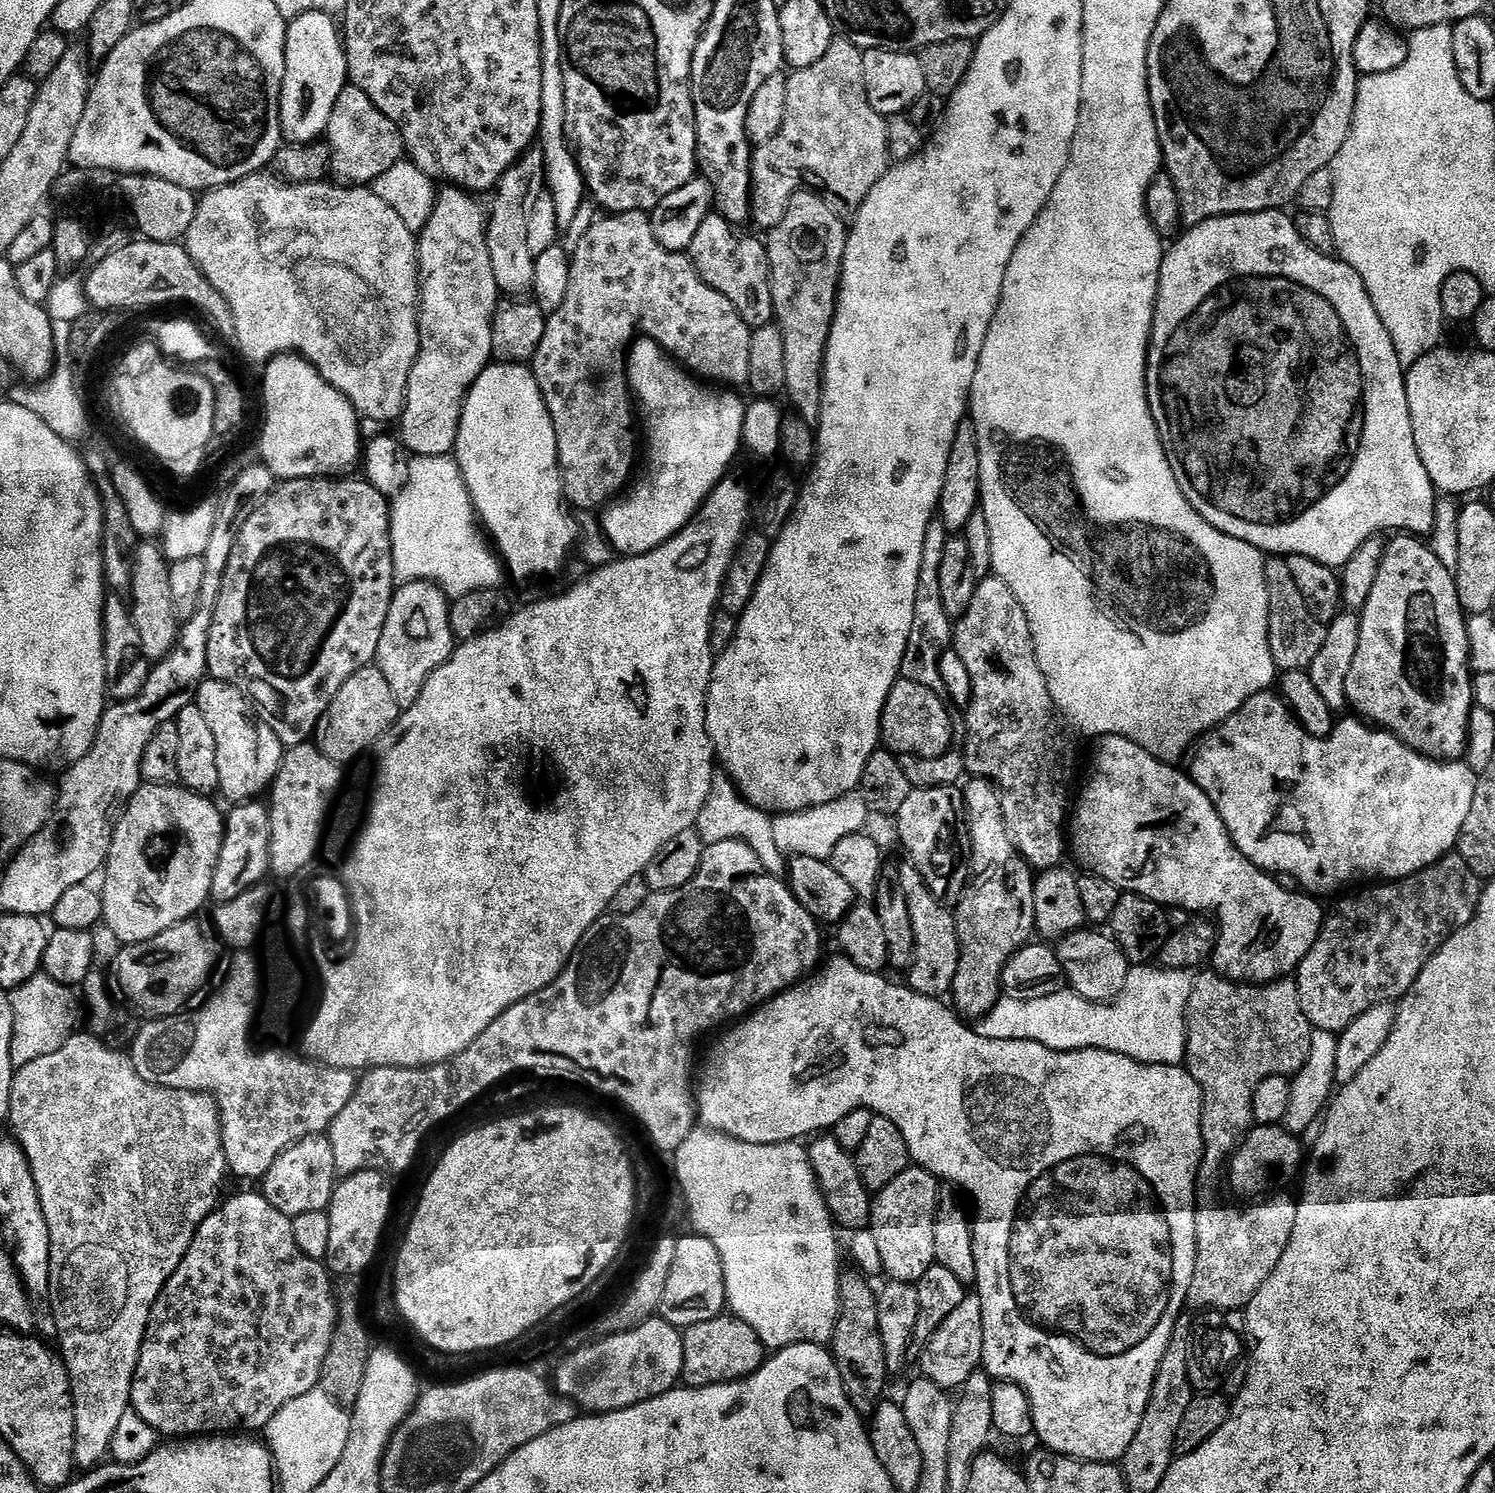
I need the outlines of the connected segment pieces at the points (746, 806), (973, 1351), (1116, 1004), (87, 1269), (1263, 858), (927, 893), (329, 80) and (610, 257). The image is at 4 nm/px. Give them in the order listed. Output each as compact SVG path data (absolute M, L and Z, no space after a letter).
M722 770L717 771L712 778L710 794L707 796L706 805L702 806L696 819L694 830L707 846L714 842L741 840L754 850L763 868L779 880L784 880L788 874L787 857L778 850L774 837L774 826L771 817L754 807L739 793L731 777Z
M975 1294L965 1295L962 1306L958 1306L958 1310L954 1310L954 1314L950 1314L942 1326L938 1326L936 1333L919 1351L923 1379L933 1380L939 1388L945 1390L963 1388L966 1378L970 1378L970 1374L981 1367L984 1359L982 1306L978 1297Z
M1132 966L1120 993L1107 1002L1087 1000L1071 990L1029 1000L1001 995L1000 1001L980 1017L975 1030L982 1038L1038 1042L1059 1052L1097 1048L1126 1054L1143 1064L1180 1066L1186 1060L1188 1003L1193 979L1189 970Z
M72 1035L62 1046L62 1050L54 1050L54 1054L46 1054L46 1058L34 1058L30 1066L15 1069L8 1116L16 1126L15 1137L30 1162L42 1214L50 1230L52 1257L50 1283L46 1286L46 1292L52 1295L52 1316L56 1319L56 1332L60 1335L58 1352L68 1368L68 1381L72 1384L72 1405L76 1419L76 1462L81 1469L84 1467L84 1470L88 1470L99 1465L109 1455L114 1430L118 1430L122 1414L130 1411L132 1379L136 1373L136 1363L140 1357L140 1348L144 1345L144 1332L148 1329L148 1319L154 1302L159 1298L168 1279L178 1270L186 1250L190 1250L196 1231L217 1207L221 1199L220 1186L224 1182L224 1172L226 1176L229 1167L228 1160L224 1157L224 1143L220 1133L222 1112L209 1093L163 1088L146 1082L146 1078L136 1072L131 1055L108 1047L99 1036L80 1035Z
M1265 690L1259 692L1257 696L1252 696L1230 719L1224 720L1217 728L1207 733L1191 753L1191 756L1193 755L1192 768L1190 767L1192 780L1208 795L1210 802L1214 802L1230 838L1236 843L1236 849L1250 863L1269 874L1292 875L1301 889L1312 894L1336 892L1347 884L1363 885L1365 882L1405 880L1415 872L1438 863L1442 857L1449 855L1455 849L1458 838L1462 834L1462 822L1466 822L1466 814L1470 814L1470 802L1474 802L1478 773L1467 763L1430 760L1426 756L1421 756L1413 748L1408 748L1391 732L1377 730L1360 718L1351 719L1341 719L1331 736L1323 738L1311 736L1296 719L1283 696L1275 691Z
M911 866L900 868L900 885L906 898L906 906L910 906L910 926L914 930L914 948L912 962L906 969L907 987L918 994L933 998L944 998L951 993L954 986L954 974L958 974L960 947L956 937L956 918L948 912L936 895L924 885L920 871Z
M307 12L288 25L286 34L286 74L280 95L280 131L285 141L310 144L328 131L330 114L338 94L349 83L348 59L341 29L327 12Z
M617 212L605 215L605 217L605 220L594 221L581 234L580 241L576 244L576 249L571 249L569 286L567 287L565 301L562 302L555 313L547 317L546 334L542 334L542 342L538 345L538 350L530 362L532 373L538 382L538 390L542 390L542 398L546 402L546 410L554 422L554 434L558 442L560 481L564 487L564 499L576 510L597 510L596 508L600 507L600 509L603 509L629 483L628 475L631 474L632 463L636 460L636 436L632 433L634 400L630 395L628 387L626 345L629 345L637 333L639 333L636 332L639 328L644 331L641 333L645 337L663 342L666 345L667 351L674 354L675 359L681 365L692 366L688 364L696 364L696 368L694 367L695 375L703 378L705 381L719 382L724 386L736 386L732 384L744 386L747 385L748 375L750 374L750 338L752 337L753 329L749 328L746 321L742 318L742 314L738 314L738 310L734 310L734 306L730 306L728 299L722 298L722 294L718 294L718 290L714 290L710 286L706 286L706 282L702 282L702 278L696 273L696 267L692 265L691 260L688 259L685 253L666 250L666 246L662 246L658 242L658 238L654 238L654 230L652 229L649 213Z

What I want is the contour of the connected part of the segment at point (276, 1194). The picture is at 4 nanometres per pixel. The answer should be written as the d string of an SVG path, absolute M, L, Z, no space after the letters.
M327 1134L307 1136L292 1144L282 1154L278 1154L278 1158L274 1158L274 1166L270 1166L270 1170L266 1170L262 1178L262 1194L266 1202L274 1206L274 1210L290 1217L327 1212L332 1191L338 1183L335 1172L334 1146L330 1146Z

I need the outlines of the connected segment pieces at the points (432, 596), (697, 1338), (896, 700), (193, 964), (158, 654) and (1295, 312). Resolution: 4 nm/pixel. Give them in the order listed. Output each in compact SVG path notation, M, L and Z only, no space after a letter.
M410 580L401 583L392 594L390 610L386 614L386 626L382 626L382 638L378 642L376 651L375 667L386 674L386 682L390 682L390 690L394 690L394 698L401 706L401 709L409 708L422 692L422 686L447 662L454 651L454 637L450 626L449 597L439 584L431 580Z
M721 1314L710 1318L710 1322L698 1322L694 1326L683 1329L684 1341L682 1342L682 1370L680 1375L683 1383L690 1388L705 1388L715 1384L733 1384L735 1380L745 1380L753 1376L764 1364L766 1349L762 1338L746 1322L742 1322L737 1316Z
M897 679L883 708L881 743L885 749L897 756L920 757L923 760L937 760L951 751L954 728L949 705L937 692L931 685L917 680Z
M195 919L185 920L144 944L129 944L120 956L120 988L153 1017L174 1016L189 1007L188 999L212 972L212 948Z
M144 542L134 552L134 567L130 585L130 599L138 634L142 637L142 650L153 662L167 659L178 643L178 617L170 594L170 564L163 551L155 543Z
M1273 210L1271 212L1239 212L1233 216L1219 216L1201 224L1191 225L1187 229L1188 233L1185 231L1175 241L1177 244L1165 251L1164 261L1160 267L1160 281L1158 282L1158 294L1156 295L1156 313L1152 319L1152 339L1148 341L1148 405L1152 411L1154 422L1160 431L1161 440L1164 441L1169 453L1174 457L1175 463L1182 469L1183 479L1190 489L1187 493L1187 498L1195 506L1196 512L1203 520L1210 522L1210 526L1222 530L1222 534L1226 534L1230 538L1238 538L1250 546L1259 548L1265 554L1279 554L1285 558L1289 556L1305 556L1340 570L1343 569L1346 562L1350 562L1350 558L1358 550L1358 546L1362 546L1362 542L1366 542L1371 536L1383 533L1385 531L1383 528L1400 528L1396 530L1403 530L1408 534L1431 533L1432 528L1436 524L1438 493L1436 487L1432 485L1430 474L1426 474L1426 466L1422 462L1422 458L1418 454L1418 446L1414 442L1414 430L1410 422L1410 406L1408 405L1408 395L1404 385L1406 369L1398 362L1398 354L1394 350L1394 342L1390 338L1386 326L1382 326L1382 318L1378 318L1378 310L1374 310L1374 302L1370 298L1362 278L1349 264L1345 264L1343 260L1335 255L1327 256L1311 248L1302 238L1302 234L1298 234L1295 219L1291 215L1287 216L1288 214L1284 210Z

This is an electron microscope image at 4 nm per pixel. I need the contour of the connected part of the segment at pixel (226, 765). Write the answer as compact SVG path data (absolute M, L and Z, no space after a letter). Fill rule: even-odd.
M206 678L200 683L194 702L202 710L218 742L219 795L231 802L252 802L263 792L265 795L276 780L286 751L278 734L274 734L252 701L233 684Z

